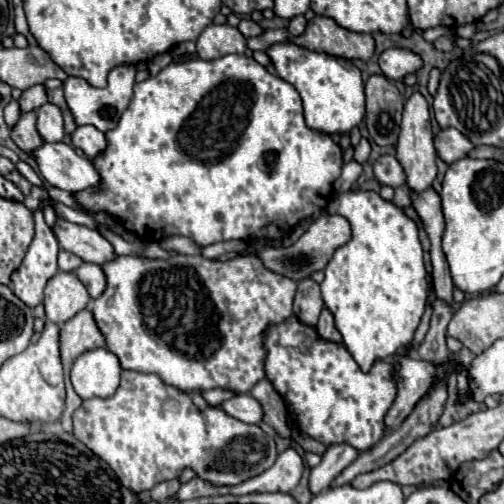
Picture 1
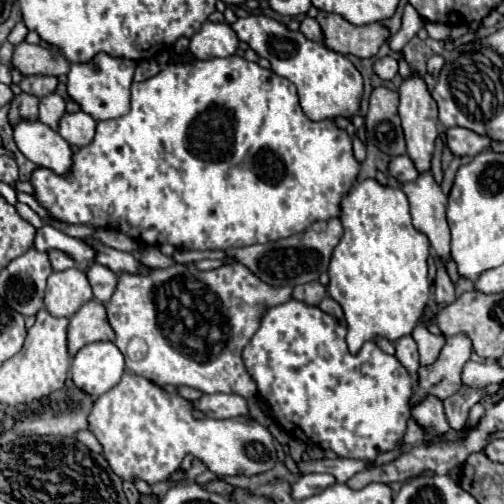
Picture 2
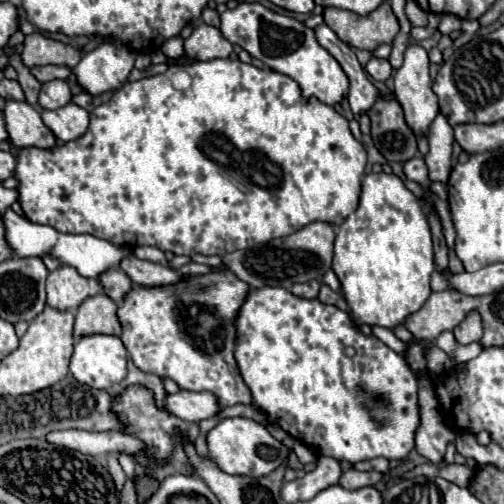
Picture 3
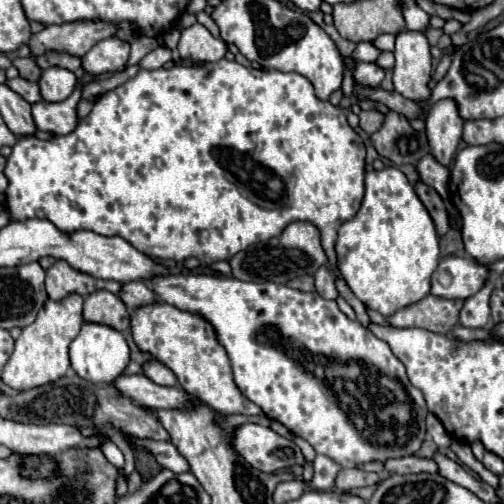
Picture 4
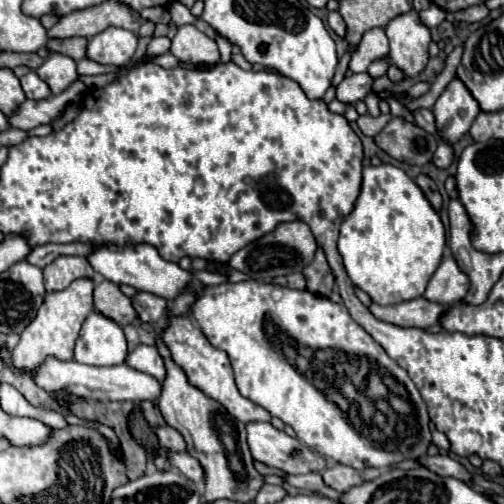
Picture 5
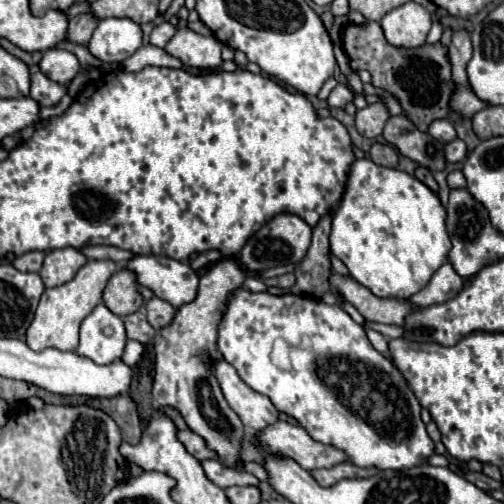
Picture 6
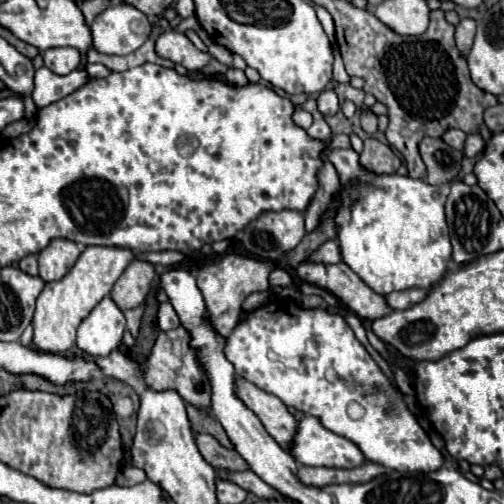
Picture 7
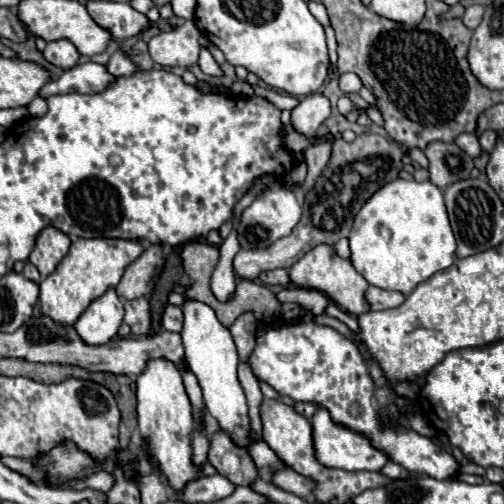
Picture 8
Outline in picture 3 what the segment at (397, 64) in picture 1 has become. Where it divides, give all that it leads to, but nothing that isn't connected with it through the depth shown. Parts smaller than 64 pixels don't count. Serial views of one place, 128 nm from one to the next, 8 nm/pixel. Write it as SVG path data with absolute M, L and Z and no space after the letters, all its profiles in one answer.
M372 58L368 64L366 64L366 70L368 74L378 80L378 82L386 82L388 76L392 74L392 66L388 60L380 60L380 58Z

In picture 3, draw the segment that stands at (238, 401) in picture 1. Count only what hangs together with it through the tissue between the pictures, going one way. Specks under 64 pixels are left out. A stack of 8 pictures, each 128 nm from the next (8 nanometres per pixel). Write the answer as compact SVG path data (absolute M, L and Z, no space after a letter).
M190 390L168 394L164 406L174 416L186 422L200 422L204 418L216 416L222 410L222 406L216 404L216 396L212 396L210 392L190 392Z

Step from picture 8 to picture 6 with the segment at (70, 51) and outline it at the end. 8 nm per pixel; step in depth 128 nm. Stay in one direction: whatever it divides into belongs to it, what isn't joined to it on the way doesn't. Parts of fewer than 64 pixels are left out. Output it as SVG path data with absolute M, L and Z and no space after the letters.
M52 48L44 52L44 58L40 60L40 70L50 80L58 84L68 84L80 72L80 62L72 52Z

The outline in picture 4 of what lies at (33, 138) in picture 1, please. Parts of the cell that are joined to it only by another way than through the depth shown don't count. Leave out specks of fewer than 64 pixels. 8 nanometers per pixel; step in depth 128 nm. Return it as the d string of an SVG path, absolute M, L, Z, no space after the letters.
M14 58L12 64L18 68L20 78L24 78L28 82L38 82L42 76L42 70L36 66L36 62L32 58Z

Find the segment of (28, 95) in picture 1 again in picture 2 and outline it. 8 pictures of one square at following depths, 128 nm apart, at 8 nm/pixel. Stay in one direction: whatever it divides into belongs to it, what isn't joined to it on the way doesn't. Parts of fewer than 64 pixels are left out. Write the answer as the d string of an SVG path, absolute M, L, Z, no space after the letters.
M24 76L20 88L26 94L32 94L36 98L44 98L54 92L56 84L58 84L58 78L54 78L54 76Z

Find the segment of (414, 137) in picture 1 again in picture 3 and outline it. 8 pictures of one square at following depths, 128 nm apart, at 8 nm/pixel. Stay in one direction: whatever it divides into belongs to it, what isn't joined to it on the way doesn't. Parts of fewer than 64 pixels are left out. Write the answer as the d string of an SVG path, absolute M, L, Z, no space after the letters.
M412 44L412 46L408 46L408 50L404 54L402 68L398 68L394 74L396 100L400 102L400 106L404 110L406 124L412 128L412 132L416 136L428 136L428 128L430 128L432 120L438 116L438 96L432 92L432 80L430 80L428 66L430 66L430 62L428 62L426 50L422 46Z

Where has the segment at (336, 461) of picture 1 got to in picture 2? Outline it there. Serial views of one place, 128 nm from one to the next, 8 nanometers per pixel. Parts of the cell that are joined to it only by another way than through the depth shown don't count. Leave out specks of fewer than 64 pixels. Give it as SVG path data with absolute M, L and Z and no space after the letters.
M304 474L292 486L292 496L296 500L304 500L304 498L310 498L310 496L320 494L324 488L332 486L334 482L336 482L336 478L330 476L330 474Z

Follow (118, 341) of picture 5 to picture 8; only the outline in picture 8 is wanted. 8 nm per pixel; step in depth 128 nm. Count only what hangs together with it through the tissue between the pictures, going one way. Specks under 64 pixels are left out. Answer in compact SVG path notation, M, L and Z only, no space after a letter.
M108 290L106 294L96 298L88 306L88 310L84 310L74 328L86 344L100 346L108 344L118 334L122 320L124 320L122 300L116 296L114 290Z

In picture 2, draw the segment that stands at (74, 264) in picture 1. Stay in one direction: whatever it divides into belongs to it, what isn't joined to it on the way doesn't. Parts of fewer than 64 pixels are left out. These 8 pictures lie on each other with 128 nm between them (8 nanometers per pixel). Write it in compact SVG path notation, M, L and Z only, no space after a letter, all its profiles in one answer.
M52 250L52 252L48 252L48 256L50 256L50 262L52 262L52 268L58 272L58 270L68 270L68 268L72 268L76 262L72 260L72 256L68 256L66 252L56 252L56 250Z

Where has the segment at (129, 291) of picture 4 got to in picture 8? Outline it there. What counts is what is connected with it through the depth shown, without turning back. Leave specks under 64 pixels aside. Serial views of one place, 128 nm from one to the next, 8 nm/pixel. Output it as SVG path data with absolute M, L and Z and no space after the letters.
M168 304L162 314L162 326L164 326L164 330L180 332L182 330L182 310L178 306Z

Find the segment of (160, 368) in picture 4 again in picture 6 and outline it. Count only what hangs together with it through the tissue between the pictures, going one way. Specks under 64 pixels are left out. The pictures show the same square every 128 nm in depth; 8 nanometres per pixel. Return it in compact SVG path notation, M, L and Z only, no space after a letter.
M130 340L130 342L126 344L126 350L124 350L124 354L122 354L122 362L124 362L126 366L134 368L134 366L138 366L138 364L140 364L142 356L144 356L144 346L142 346L140 342L134 342L134 340Z

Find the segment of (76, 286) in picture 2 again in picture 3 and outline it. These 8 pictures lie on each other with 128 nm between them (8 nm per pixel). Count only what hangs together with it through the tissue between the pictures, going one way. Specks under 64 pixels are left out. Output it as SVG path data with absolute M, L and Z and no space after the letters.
M60 266L48 274L46 294L48 306L60 312L76 312L76 308L90 296L102 292L102 286L96 278L80 276L72 266Z

